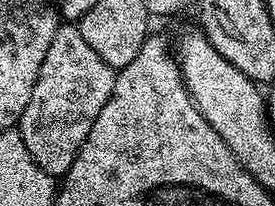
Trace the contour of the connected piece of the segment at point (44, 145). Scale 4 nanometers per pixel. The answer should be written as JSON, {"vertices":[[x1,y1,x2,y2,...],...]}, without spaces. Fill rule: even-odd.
{"vertices":[[58,26,55,37,51,37,51,45,47,45,47,57,43,57,43,65,39,65,39,77,35,77,31,101,27,101,27,109,23,109,19,124,23,145,27,145,27,153,31,153,39,169,54,177,64,177,69,172,83,141,87,141,87,133,91,133,91,125,95,125,95,117,99,117,103,105,107,105,116,80,114,68,109,67,91,45,87,45,80,26]]}

